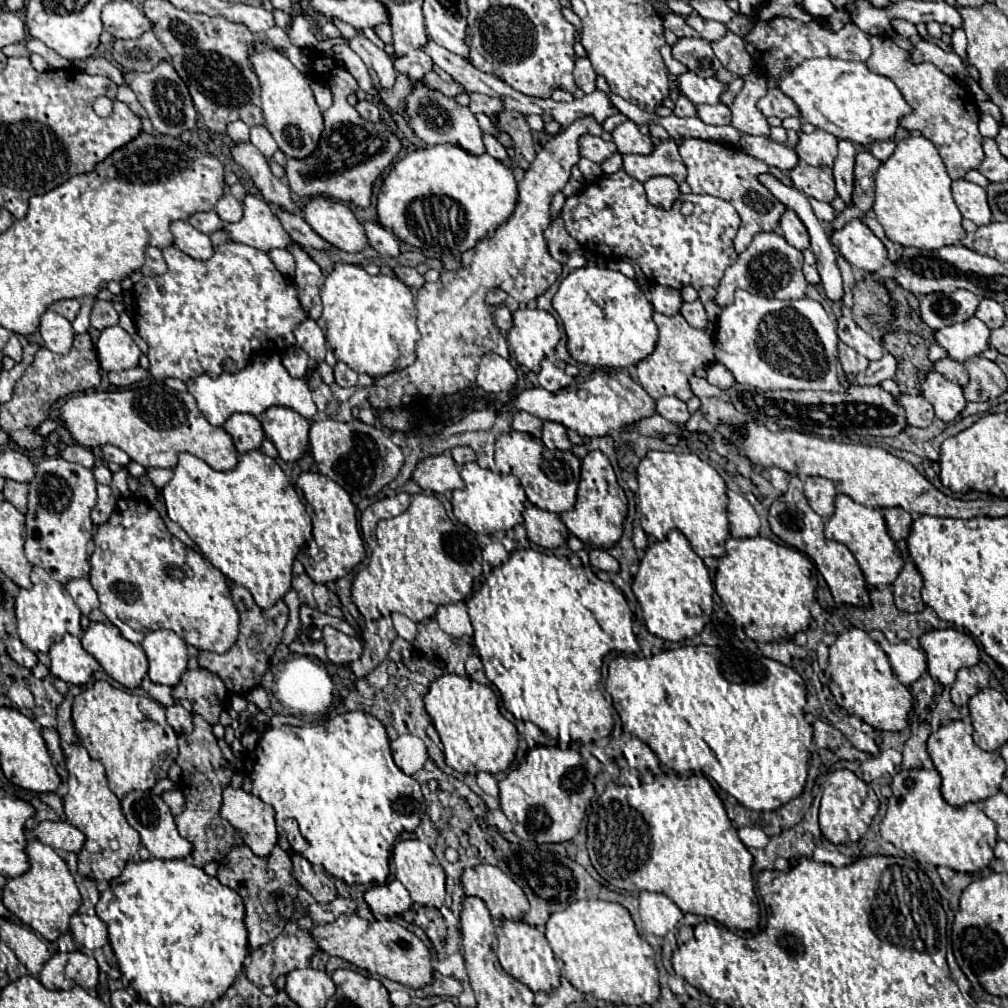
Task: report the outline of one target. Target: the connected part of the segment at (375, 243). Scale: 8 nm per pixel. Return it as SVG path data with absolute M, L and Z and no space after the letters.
M364 221L364 231L366 231L366 237L368 237L368 243L380 253L380 255L386 255L386 257L398 257L400 253L400 245L398 245L398 239L392 231L384 229L380 223L370 223L370 221Z

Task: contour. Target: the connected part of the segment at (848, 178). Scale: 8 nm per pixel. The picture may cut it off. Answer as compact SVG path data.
M840 139L832 173L836 179L836 191L846 201L846 205L850 205L850 193L854 185L854 157L856 157L854 143L848 139Z

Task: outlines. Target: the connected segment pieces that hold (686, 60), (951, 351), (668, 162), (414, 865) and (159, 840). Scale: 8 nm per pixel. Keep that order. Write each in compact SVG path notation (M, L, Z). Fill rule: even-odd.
M682 37L672 47L672 57L688 67L690 73L698 77L714 77L716 71L722 67L718 57L714 55L710 41L702 37Z
M970 317L964 323L956 323L934 333L936 343L958 363L964 363L988 349L988 337L990 329L978 317Z
M672 139L658 143L650 155L624 155L624 169L640 183L656 175L674 177L676 183L686 179L686 167Z
M418 839L400 841L394 847L392 859L396 865L396 879L410 891L416 903L438 909L444 905L446 875L426 843Z
M132 791L122 801L122 813L126 821L140 833L142 845L156 857L156 859L182 859L190 855L192 843L178 835L178 829L174 825L174 815L170 813L168 805L162 801L160 795L154 795L152 791Z

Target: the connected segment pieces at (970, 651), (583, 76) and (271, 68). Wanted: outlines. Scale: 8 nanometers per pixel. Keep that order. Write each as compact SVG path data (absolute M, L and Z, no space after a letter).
M958 629L928 631L918 641L928 657L930 677L942 685L952 685L958 669L980 661L974 639Z
M578 57L576 65L574 65L574 79L576 79L576 85L584 93L590 93L596 89L596 73L594 73L588 57Z
M254 43L258 49L250 61L252 67L260 79L262 85L262 113L264 113L264 127L272 133L274 141L278 143L280 151L286 157L294 159L306 159L314 153L320 141L320 131L324 129L322 113L314 101L312 89L310 89L310 79L300 73L288 57L284 57L280 51L266 43Z

